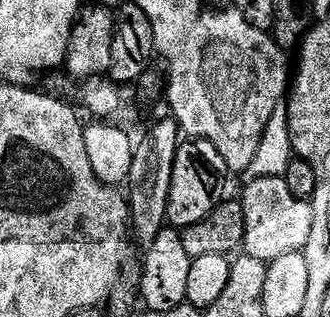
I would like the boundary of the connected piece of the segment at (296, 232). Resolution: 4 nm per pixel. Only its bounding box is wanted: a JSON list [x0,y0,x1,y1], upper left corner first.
[240,176,312,262]

